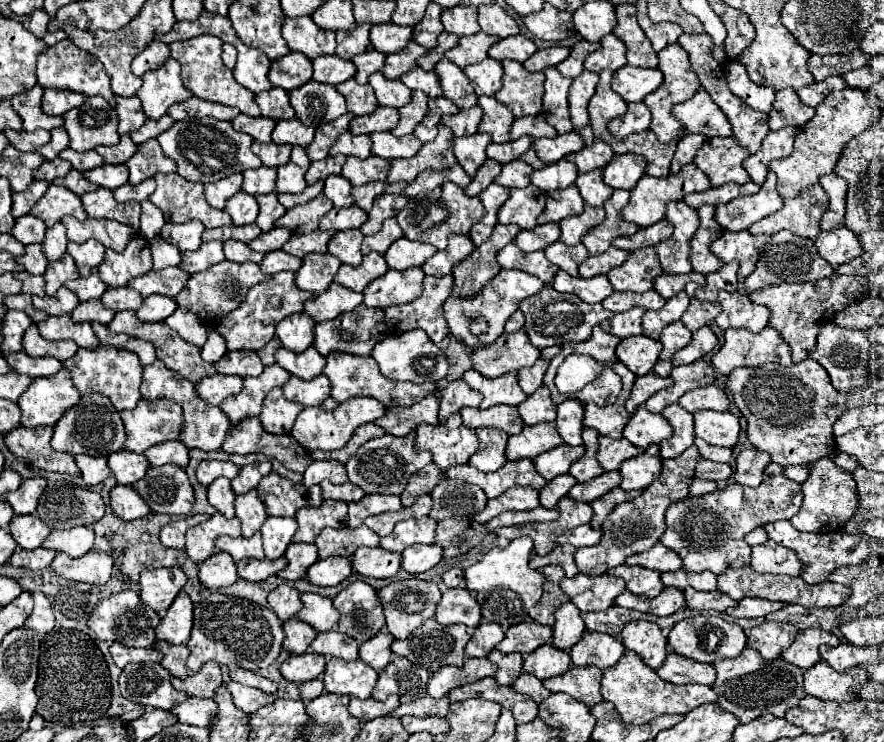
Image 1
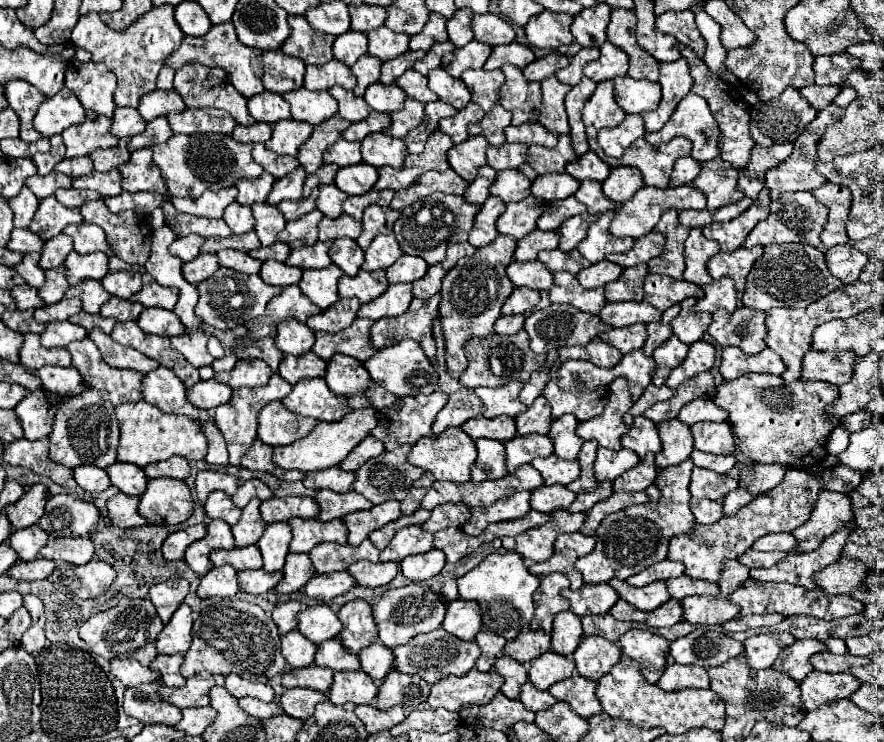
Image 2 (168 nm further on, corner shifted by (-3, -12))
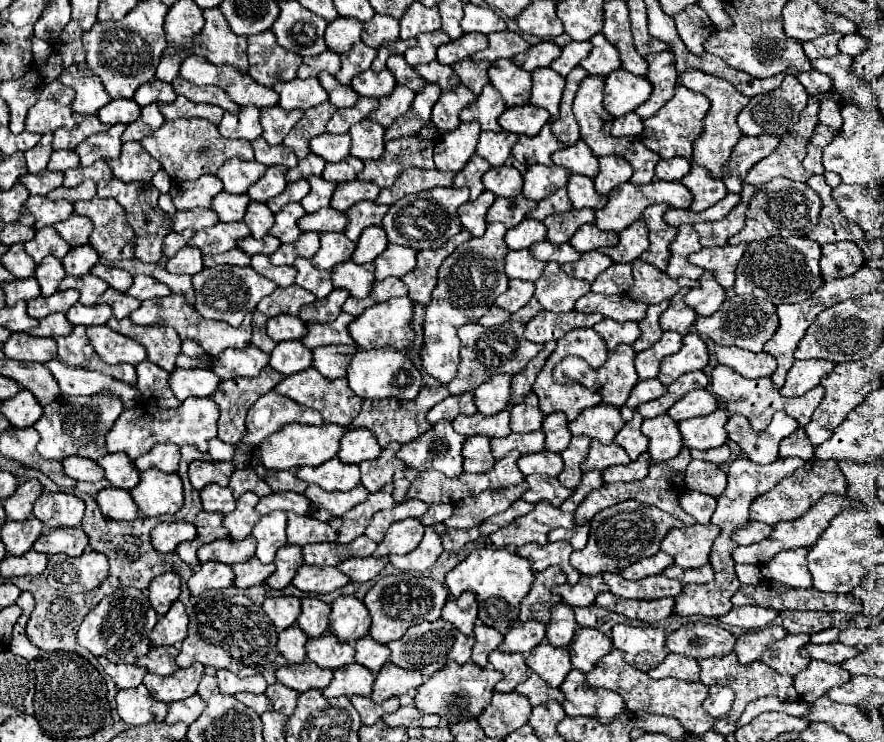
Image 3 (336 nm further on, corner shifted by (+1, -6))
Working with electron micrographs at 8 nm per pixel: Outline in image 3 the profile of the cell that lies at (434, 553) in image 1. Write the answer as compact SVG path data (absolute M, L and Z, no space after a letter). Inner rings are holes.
M425 527L425 535L419 547L407 555L391 555L389 563L401 571L425 571L437 561L441 553L443 553L441 537L433 527Z

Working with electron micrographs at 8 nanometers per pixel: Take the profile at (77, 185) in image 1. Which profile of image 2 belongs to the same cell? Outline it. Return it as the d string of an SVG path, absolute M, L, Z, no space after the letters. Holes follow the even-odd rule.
M57 189L55 193L57 201L63 203L65 207L81 207L83 203L97 199L101 195L97 195L95 191L77 191L77 189Z

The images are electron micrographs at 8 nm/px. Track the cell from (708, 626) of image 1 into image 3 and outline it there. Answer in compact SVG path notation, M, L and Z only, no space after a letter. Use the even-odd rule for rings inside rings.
M695 621L685 623L665 639L665 647L671 653L687 655L693 659L723 657L735 647L735 637L719 625Z

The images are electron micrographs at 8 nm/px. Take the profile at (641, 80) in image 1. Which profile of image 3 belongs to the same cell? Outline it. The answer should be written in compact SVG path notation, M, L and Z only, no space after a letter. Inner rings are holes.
M617 69L605 77L603 89L603 107L613 117L621 117L629 111L635 111L651 95L653 87L645 77L635 77L625 69Z

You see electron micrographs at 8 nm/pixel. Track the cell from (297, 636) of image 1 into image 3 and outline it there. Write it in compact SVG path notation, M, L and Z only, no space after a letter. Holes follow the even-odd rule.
M291 625L279 633L277 649L289 663L303 663L305 661L305 643L307 643L307 637L303 635L303 631L297 625Z

